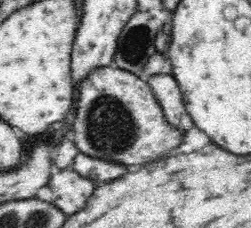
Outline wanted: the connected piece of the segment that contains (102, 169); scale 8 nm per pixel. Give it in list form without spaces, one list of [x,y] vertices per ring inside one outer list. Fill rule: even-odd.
[[[80,152],[73,158],[70,168],[97,185],[109,183],[128,171],[122,164],[100,160]]]

